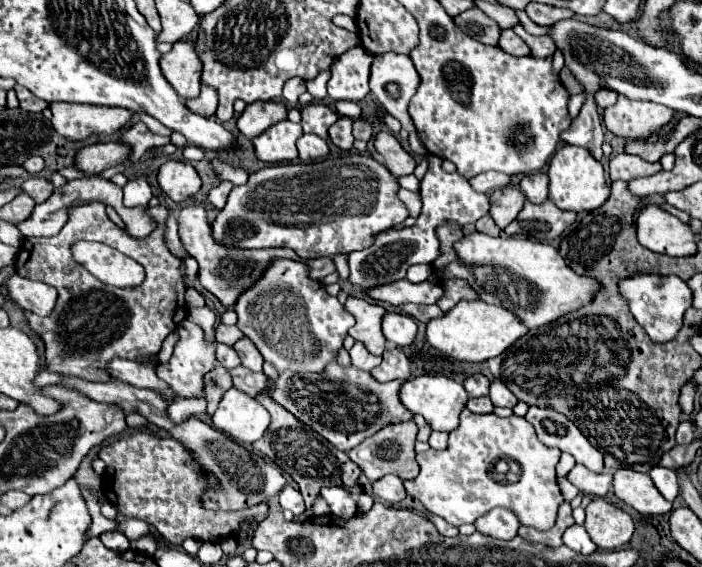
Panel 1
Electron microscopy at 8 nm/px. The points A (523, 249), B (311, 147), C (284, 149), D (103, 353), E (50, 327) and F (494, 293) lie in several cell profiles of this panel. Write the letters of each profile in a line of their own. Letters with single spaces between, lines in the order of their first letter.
A F
B
C
D E

